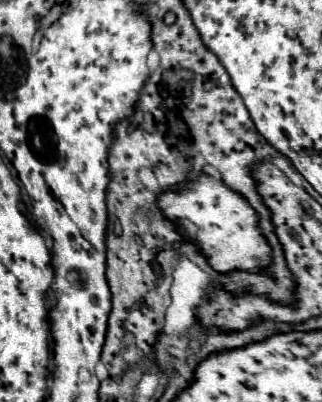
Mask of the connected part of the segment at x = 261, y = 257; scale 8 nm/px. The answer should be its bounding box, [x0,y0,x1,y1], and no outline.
[158,176,270,272]

